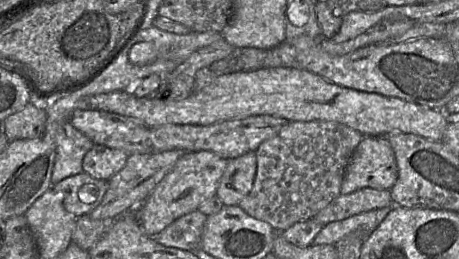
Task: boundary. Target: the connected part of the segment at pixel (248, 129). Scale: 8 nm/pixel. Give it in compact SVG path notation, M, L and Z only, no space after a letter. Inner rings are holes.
M76 109L72 114L71 123L95 145L119 149L128 155L155 154L169 150L182 150L186 153L206 150L225 159L232 159L256 151L262 142L275 137L290 121L272 115L254 115L211 125L167 124L150 127L138 119L112 112Z

